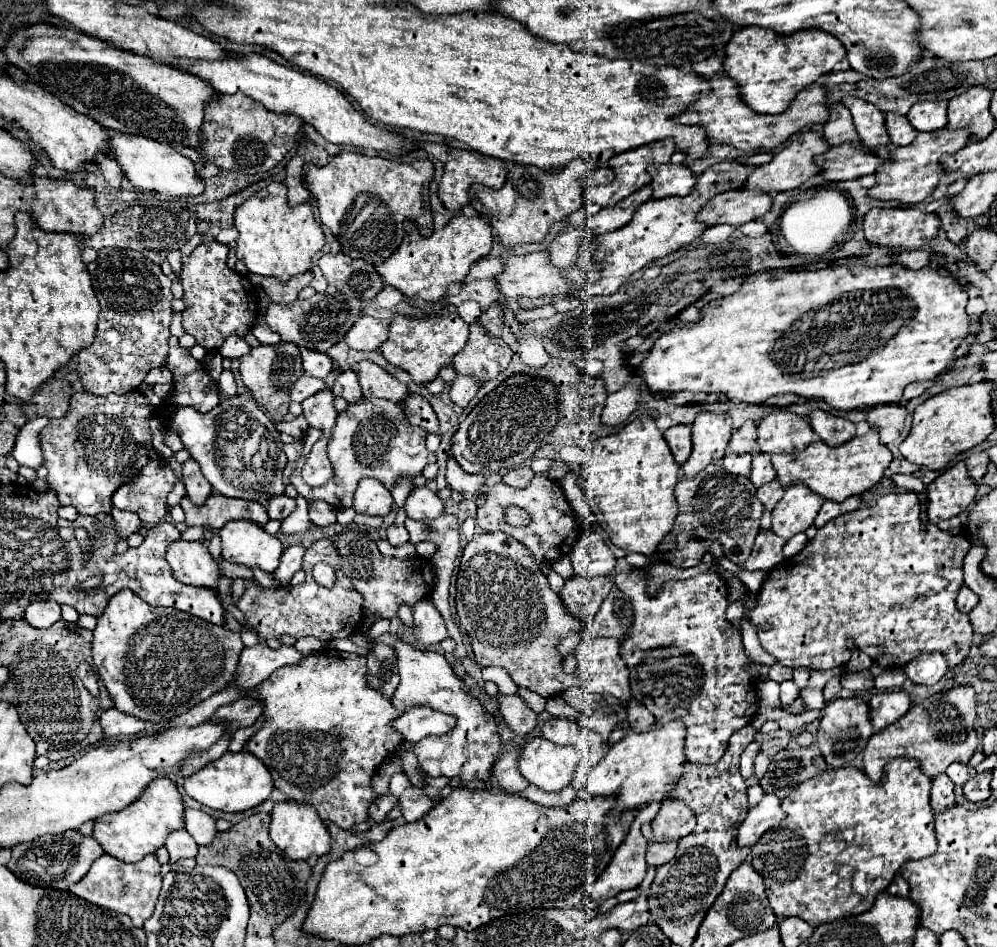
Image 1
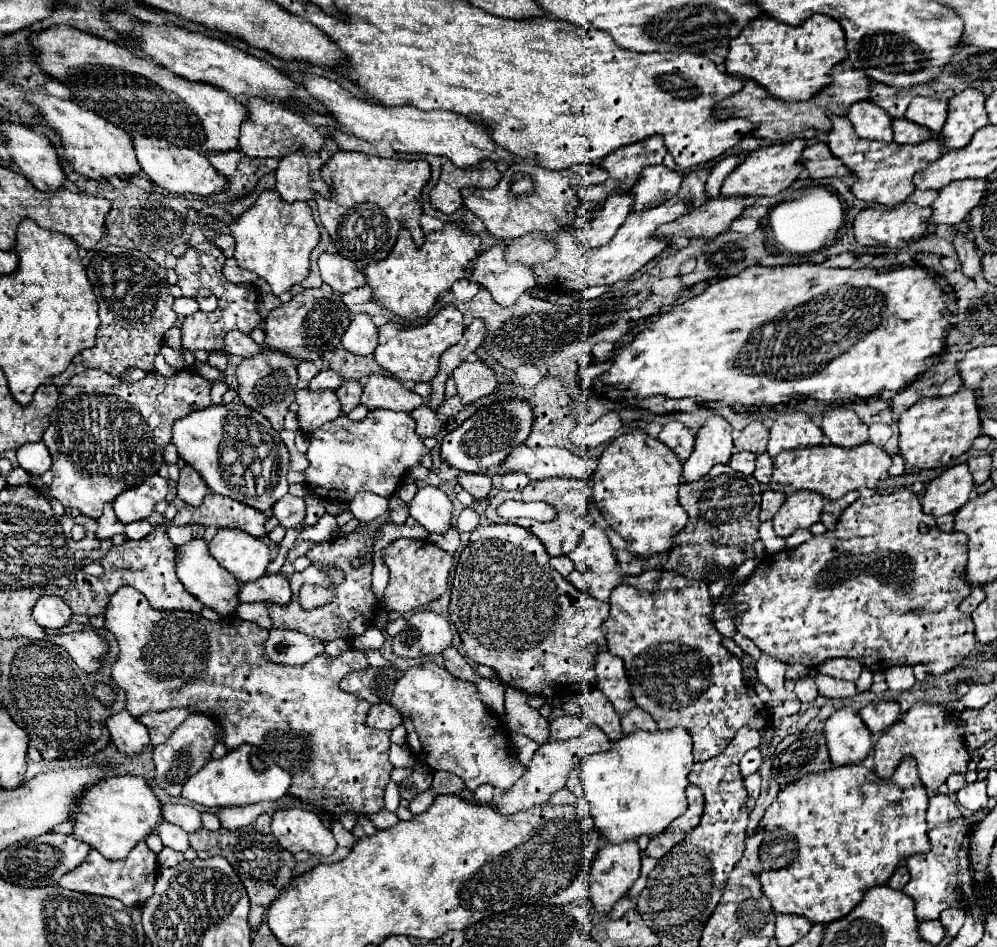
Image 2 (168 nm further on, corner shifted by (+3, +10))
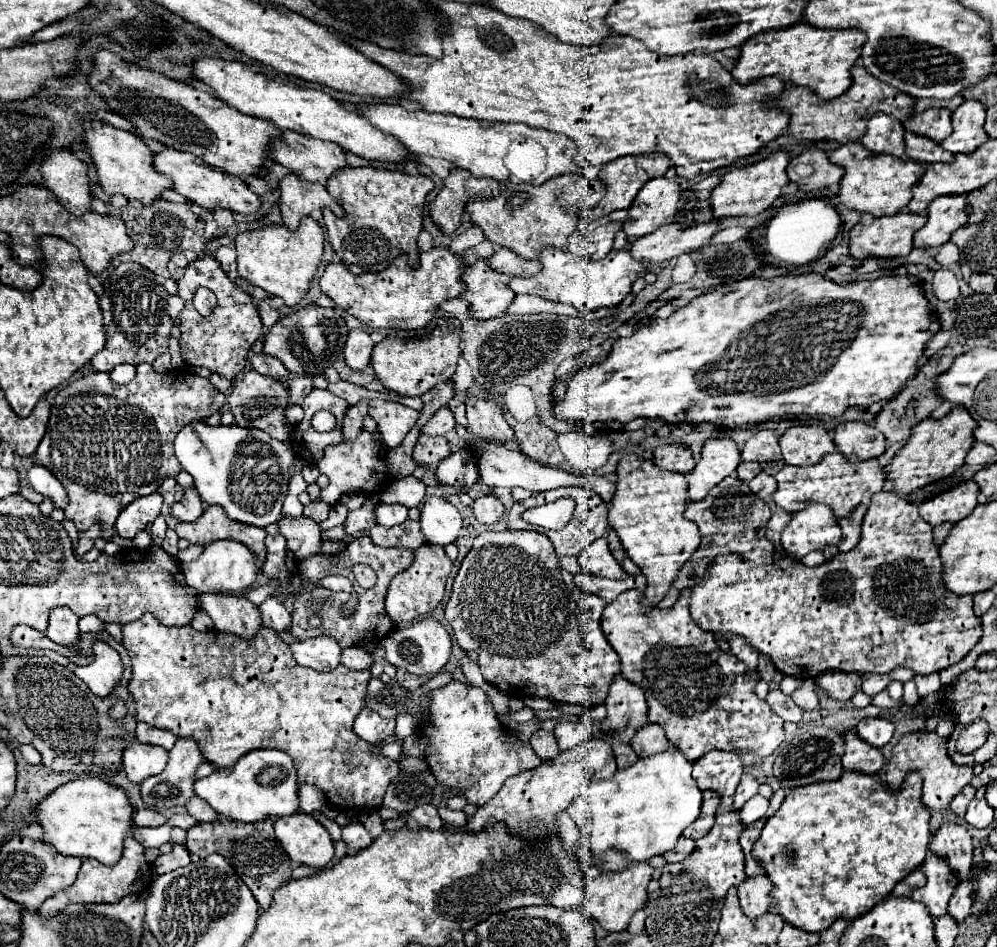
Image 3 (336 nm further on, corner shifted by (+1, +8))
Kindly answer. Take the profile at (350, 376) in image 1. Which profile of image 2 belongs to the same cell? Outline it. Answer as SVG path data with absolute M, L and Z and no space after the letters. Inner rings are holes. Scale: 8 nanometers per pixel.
M344 381L344 385L336 391L342 411L350 413L360 405L360 395L362 395L362 385L358 381Z

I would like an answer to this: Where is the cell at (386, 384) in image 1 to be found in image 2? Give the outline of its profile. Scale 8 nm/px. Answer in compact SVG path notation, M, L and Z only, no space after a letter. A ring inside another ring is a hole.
M370 375L366 379L364 387L364 401L362 405L366 409L392 409L392 411L402 411L402 413L412 413L418 409L424 399L412 391L408 391L400 381L394 377L384 377L384 375Z

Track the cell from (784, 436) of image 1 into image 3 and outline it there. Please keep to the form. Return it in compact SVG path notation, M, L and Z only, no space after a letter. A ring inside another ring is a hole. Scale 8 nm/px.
M796 425L780 437L782 457L790 465L814 465L826 453L834 453L834 441L824 427Z

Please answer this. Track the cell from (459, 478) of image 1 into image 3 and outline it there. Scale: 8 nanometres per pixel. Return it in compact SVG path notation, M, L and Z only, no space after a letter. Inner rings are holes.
M480 495L478 499L474 499L472 511L480 523L496 523L504 513L504 505L496 495Z

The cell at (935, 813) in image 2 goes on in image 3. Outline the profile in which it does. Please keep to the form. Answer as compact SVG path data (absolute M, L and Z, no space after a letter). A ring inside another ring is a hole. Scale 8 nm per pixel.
M950 821L942 823L942 827L930 837L930 851L946 857L958 877L966 879L972 867L974 839L964 825L956 825Z

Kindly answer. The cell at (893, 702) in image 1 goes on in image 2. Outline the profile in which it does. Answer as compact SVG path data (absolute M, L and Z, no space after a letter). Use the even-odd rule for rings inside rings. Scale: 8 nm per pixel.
M894 701L866 705L864 709L858 711L858 715L862 717L862 721L870 729L870 733L882 733L882 731L886 731L890 725L894 725L898 721L900 705L894 703Z

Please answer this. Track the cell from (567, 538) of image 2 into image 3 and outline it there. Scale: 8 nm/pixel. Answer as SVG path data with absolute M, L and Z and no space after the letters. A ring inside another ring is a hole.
M558 487L558 489L554 489L554 491L534 493L534 495L528 497L526 501L520 501L520 503L514 503L514 505L512 505L506 523L508 523L510 529L530 529L530 523L522 521L522 519L520 519L520 513L522 513L524 509L528 509L528 507L544 505L544 501L556 501L556 499L560 499L560 497L570 497L570 499L574 499L574 503L576 503L574 515L572 515L570 523L568 523L564 529L560 529L560 531L550 531L550 529L544 529L544 527L534 527L534 529L538 529L540 533L544 533L544 535L554 543L554 549L556 549L556 555L558 555L558 557L564 557L564 555L580 555L594 539L602 537L602 535L606 533L606 529L608 529L608 521L606 521L608 507L606 507L606 503L602 501L602 497L598 497L592 489L586 489L586 487Z

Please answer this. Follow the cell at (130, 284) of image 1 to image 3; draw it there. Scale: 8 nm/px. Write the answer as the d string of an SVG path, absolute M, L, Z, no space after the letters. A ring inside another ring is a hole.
M120 263L102 273L100 281L104 287L100 307L104 313L106 345L92 357L90 365L96 371L112 371L120 363L154 363L154 359L168 349L174 327L174 319L168 315L168 291L162 279L140 263Z

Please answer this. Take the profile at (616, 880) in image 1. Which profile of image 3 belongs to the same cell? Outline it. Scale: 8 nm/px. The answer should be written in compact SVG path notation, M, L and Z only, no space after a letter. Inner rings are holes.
M628 863L626 871L614 871L614 873L600 873L594 879L586 879L586 905L584 911L594 917L602 929L606 931L624 931L628 927L628 921L632 913L640 907L644 907L646 901L646 887L652 875L652 867L648 863Z

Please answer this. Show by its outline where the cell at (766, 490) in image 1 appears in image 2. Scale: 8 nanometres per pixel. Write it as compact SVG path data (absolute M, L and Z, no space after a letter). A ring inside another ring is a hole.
M764 491L762 493L762 509L760 509L760 521L770 521L776 511L780 509L780 505L784 503L784 493L776 493L776 491Z

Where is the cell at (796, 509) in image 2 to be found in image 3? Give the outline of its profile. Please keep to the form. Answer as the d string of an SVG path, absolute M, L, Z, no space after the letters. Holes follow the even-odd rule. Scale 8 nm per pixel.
M808 503L802 511L792 513L790 523L784 527L780 543L786 555L802 559L814 549L824 549L828 543L838 543L840 525L834 519L830 507L820 503Z

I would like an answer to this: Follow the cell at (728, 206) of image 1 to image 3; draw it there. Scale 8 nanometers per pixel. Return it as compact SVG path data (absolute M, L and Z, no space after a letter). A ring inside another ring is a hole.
M712 219L706 223L680 225L670 223L658 227L654 233L644 235L632 243L632 255L636 259L650 263L662 263L678 257L680 253L698 251L710 243L710 239L718 233L720 221Z

